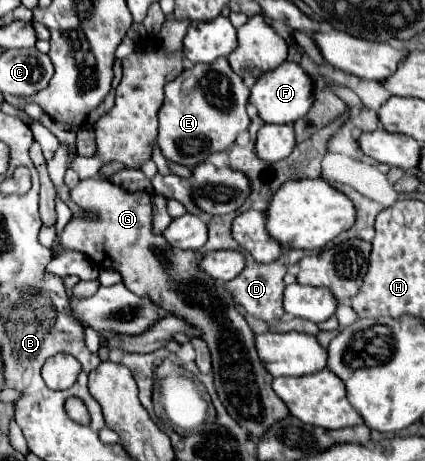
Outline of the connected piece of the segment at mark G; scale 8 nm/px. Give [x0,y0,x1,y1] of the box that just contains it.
[60,178,290,438]

